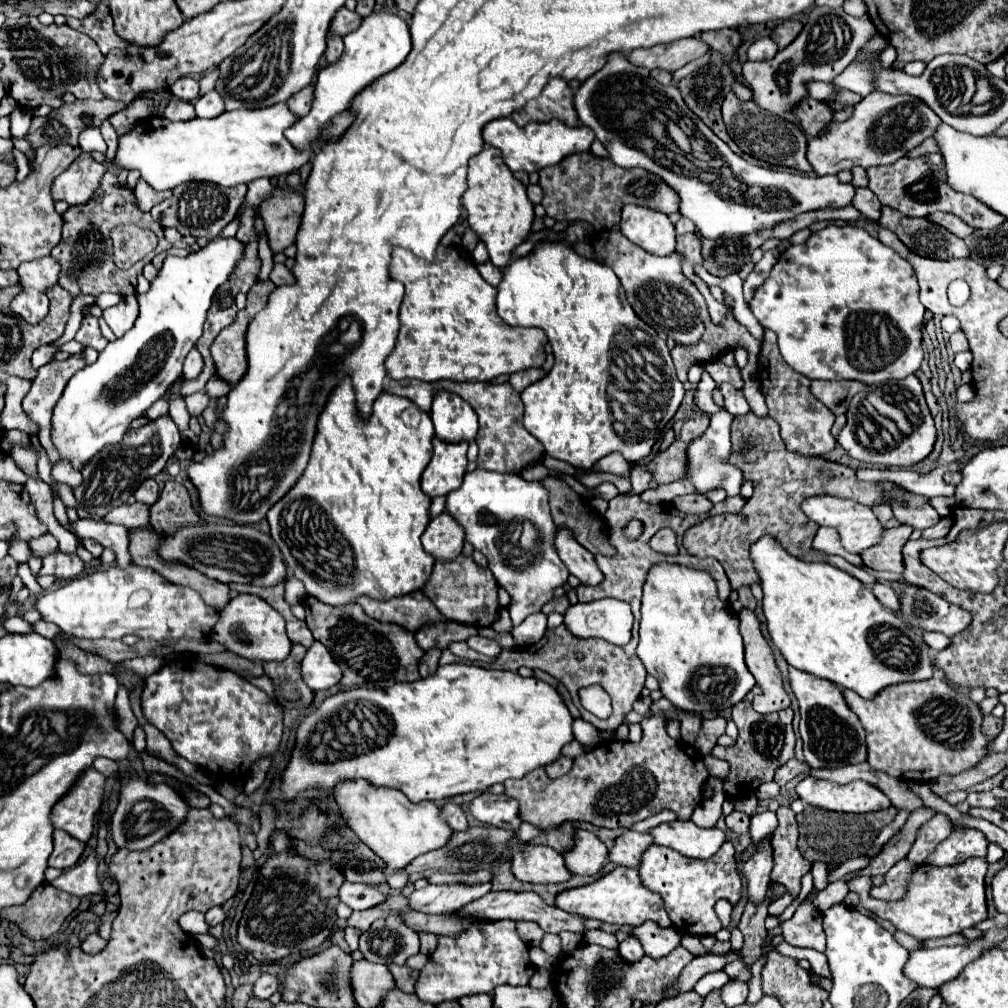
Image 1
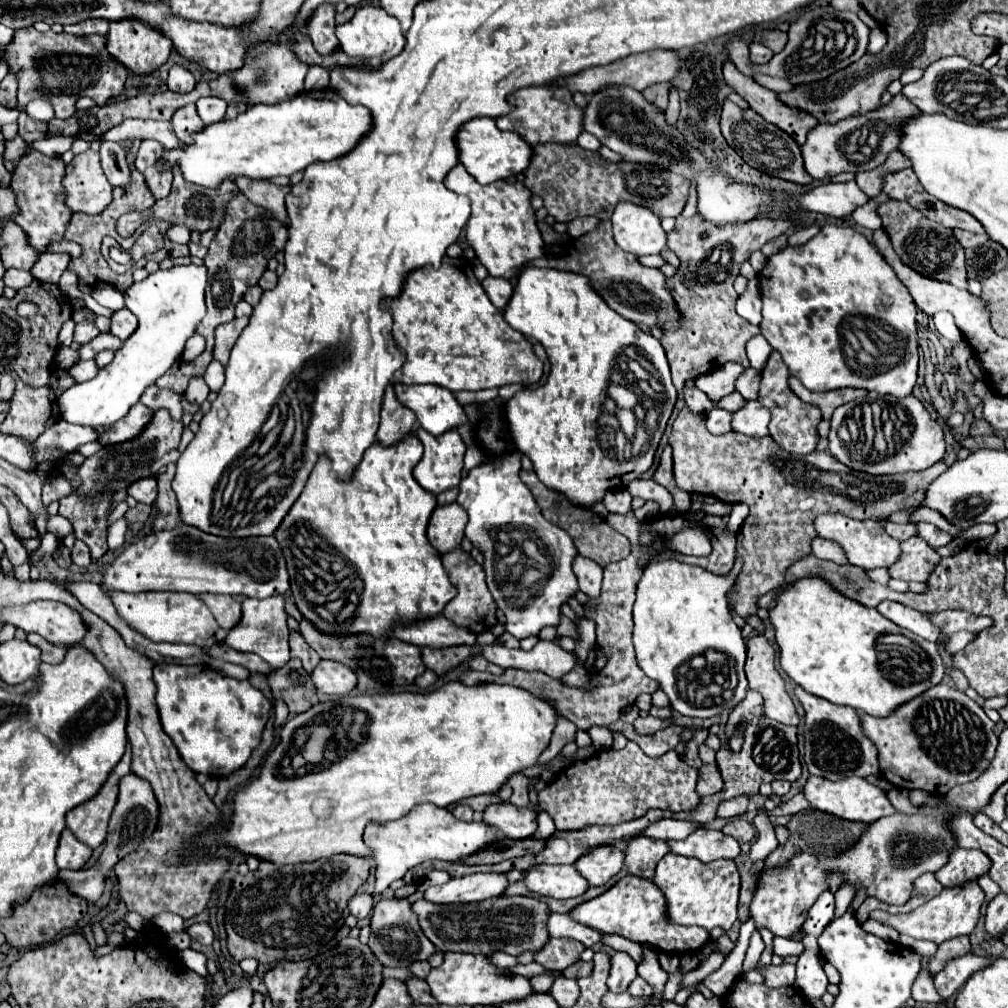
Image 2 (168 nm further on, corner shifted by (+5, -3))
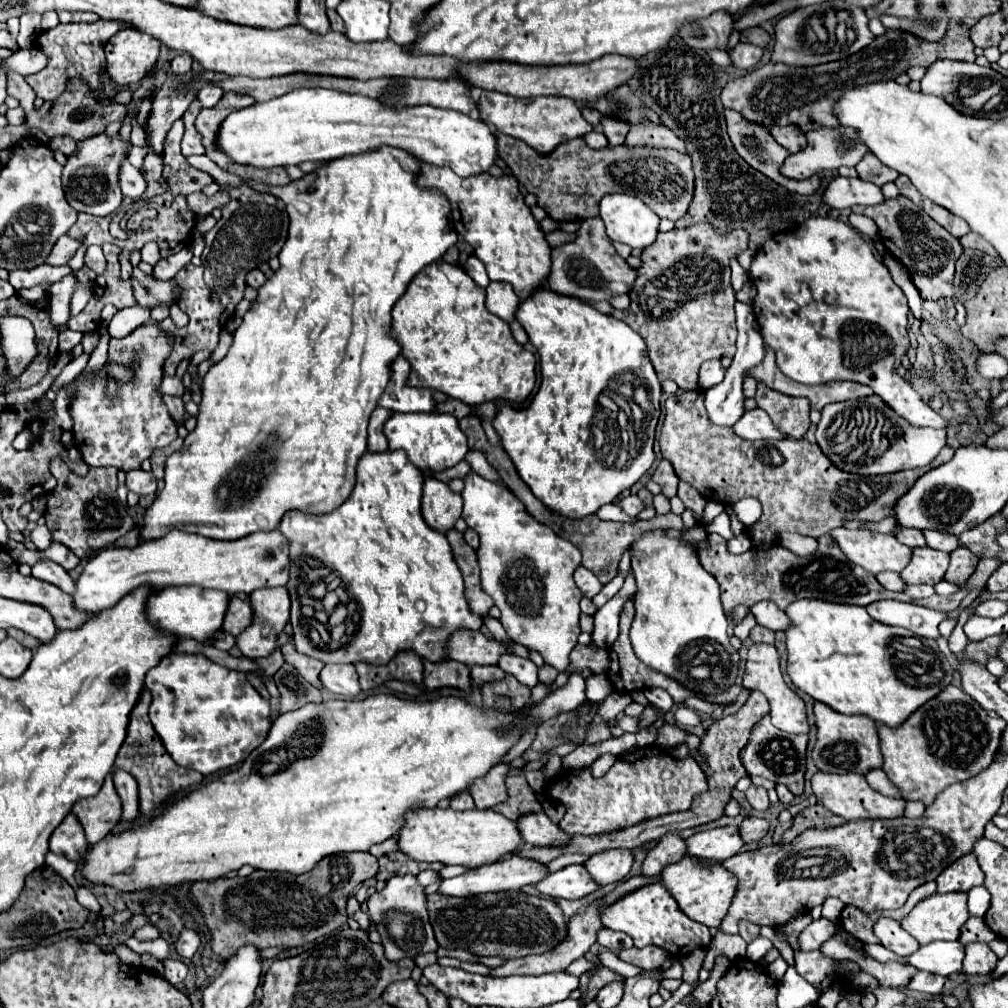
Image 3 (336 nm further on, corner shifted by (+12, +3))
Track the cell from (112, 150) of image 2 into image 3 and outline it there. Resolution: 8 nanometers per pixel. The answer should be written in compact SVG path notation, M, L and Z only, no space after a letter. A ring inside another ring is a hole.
M124 161L122 169L120 169L120 187L122 187L124 197L130 197L136 201L146 191L146 179L142 177L142 173L136 167L132 167L128 161Z

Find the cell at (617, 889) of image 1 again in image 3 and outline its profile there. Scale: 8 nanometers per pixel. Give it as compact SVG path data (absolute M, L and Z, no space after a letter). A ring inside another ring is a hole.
M652 883L652 885L646 885L644 889L638 889L630 895L626 895L624 899L616 901L614 905L602 909L602 917L604 917L602 923L608 929L630 935L634 939L636 947L658 945L658 947L666 949L672 957L680 957L680 959L690 955L694 949L708 947L710 939L712 939L708 927L704 927L704 925L692 921L690 917L686 917L684 913L680 913L676 899L668 893L668 889L664 889L662 883Z

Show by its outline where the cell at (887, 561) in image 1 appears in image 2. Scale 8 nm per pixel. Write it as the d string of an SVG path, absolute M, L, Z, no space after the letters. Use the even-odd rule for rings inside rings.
M917 535L903 541L903 555L899 555L899 563L893 563L889 567L889 575L893 579L903 581L927 581L929 573L933 571L935 563L939 561L939 555Z

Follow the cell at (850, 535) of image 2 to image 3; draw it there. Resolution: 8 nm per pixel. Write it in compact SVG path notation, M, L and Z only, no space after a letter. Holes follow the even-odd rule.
M838 527L832 531L832 537L852 563L860 565L872 575L880 571L900 573L912 559L912 549L896 541L892 533L882 535L864 529L850 531Z

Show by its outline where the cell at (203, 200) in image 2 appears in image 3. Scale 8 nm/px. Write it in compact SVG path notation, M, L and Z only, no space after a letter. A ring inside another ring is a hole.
M174 121L172 129L164 141L164 179L168 183L168 193L158 195L154 201L160 205L170 205L176 195L190 195L202 191L202 187L210 185L212 179L204 171L194 169L186 157L180 153L180 141L184 135L184 121Z

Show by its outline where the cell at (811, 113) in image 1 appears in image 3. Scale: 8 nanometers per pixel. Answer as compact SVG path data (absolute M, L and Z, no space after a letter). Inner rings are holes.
M790 125L788 129L786 127L772 127L772 137L784 147L784 149L788 149L788 153L798 153L800 149L804 149L804 145L806 145L806 137L804 137L804 133L796 127L796 125Z

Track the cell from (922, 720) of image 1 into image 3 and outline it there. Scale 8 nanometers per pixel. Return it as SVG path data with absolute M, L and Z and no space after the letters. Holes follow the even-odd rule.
M950 685L940 697L934 697L912 713L900 727L888 729L878 725L884 773L906 801L920 801L928 807L948 785L976 777L994 761L1004 729L1006 723L1000 717L990 719L972 697L960 687Z

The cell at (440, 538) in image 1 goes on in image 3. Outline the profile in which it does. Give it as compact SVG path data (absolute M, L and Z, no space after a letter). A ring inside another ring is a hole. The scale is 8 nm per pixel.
M434 477L424 479L422 489L422 517L424 521L436 529L446 533L454 527L462 513L462 497L454 493L448 483L442 483Z

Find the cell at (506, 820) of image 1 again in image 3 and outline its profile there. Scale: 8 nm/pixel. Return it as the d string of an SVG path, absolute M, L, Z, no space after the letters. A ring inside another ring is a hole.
M544 813L522 815L516 823L524 843L532 847L562 847L570 843L570 835L552 823Z

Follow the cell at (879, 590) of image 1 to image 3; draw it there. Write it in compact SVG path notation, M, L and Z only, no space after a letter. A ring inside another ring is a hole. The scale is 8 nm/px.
M896 599L876 601L876 603L868 605L866 611L874 621L880 621L884 625L898 625L898 627L910 629L918 637L928 637L928 639L938 641L940 649L952 659L946 639L942 639L942 635L938 633L938 625L942 623L942 619L946 619L946 613L932 611L932 609L920 607L916 603L896 601Z

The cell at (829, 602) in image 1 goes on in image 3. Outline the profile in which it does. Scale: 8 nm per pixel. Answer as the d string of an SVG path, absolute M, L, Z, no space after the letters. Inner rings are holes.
M800 599L800 601L794 601L788 609L786 609L790 621L792 621L792 627L786 631L786 645L788 645L788 665L786 665L786 671L788 671L788 677L790 681L794 683L794 687L798 687L800 691L808 693L814 701L820 701L824 705L830 705L832 709L836 709L838 713L844 713L844 715L866 715L870 719L874 719L876 723L880 725L888 725L888 727L896 727L900 723L904 723L916 709L920 709L920 705L924 705L924 701L930 701L932 697L936 697L940 691L944 691L952 679L954 679L954 669L952 665L948 663L946 655L938 649L936 641L932 639L922 639L922 637L916 637L912 635L908 629L902 629L902 627L888 627L888 625L880 625L878 621L874 621L868 613L866 613L866 607L858 607L858 605L842 605L842 603L828 603L828 601L818 601L818 599Z

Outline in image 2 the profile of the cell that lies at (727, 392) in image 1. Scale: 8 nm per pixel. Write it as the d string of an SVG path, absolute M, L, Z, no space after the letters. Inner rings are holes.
M745 401L745 405L733 413L731 427L739 433L753 435L753 437L763 437L767 435L767 425L769 425L769 409L763 407L759 401Z

